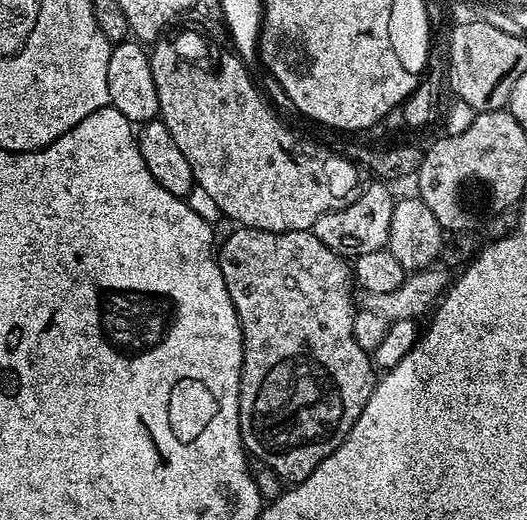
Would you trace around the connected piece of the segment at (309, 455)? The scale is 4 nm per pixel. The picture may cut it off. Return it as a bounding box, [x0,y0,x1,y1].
[216,226,376,484]

